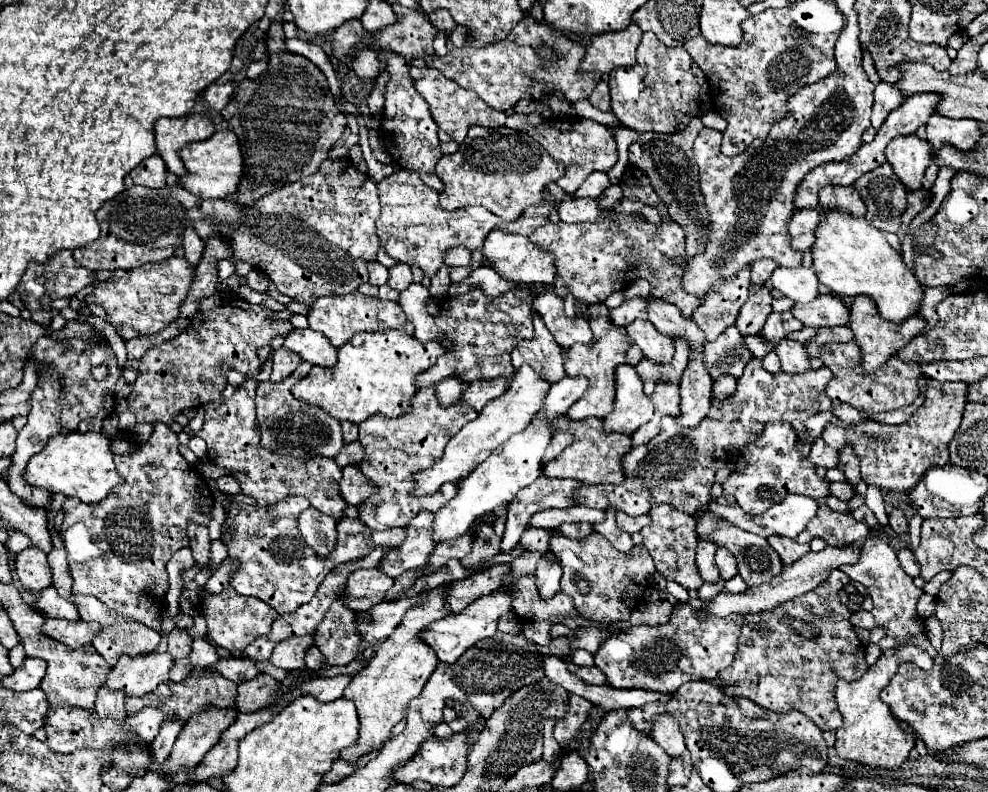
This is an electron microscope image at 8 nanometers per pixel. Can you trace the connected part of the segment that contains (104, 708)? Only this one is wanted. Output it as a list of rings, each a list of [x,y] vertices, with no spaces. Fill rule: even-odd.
[[[105,683],[97,691],[95,699],[95,713],[99,717],[111,717],[117,721],[123,721],[127,717],[125,713],[125,693],[113,693],[113,689],[105,689]]]

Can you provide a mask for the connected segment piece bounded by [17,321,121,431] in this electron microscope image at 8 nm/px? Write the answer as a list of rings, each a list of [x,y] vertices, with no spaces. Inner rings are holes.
[[[69,323],[63,331],[55,331],[51,335],[43,335],[35,347],[31,349],[31,356],[27,359],[23,381],[17,387],[17,391],[21,393],[33,393],[33,389],[37,387],[37,365],[53,365],[59,373],[61,379],[61,401],[62,412],[60,423],[61,426],[68,431],[75,431],[77,425],[83,419],[105,419],[113,413],[113,387],[117,383],[117,379],[121,377],[121,369],[117,367],[117,359],[111,351],[109,345],[89,345],[89,337],[93,337],[95,329],[89,327],[87,323]],[[77,337],[83,339],[81,343],[77,343]],[[97,365],[105,365],[109,369],[109,377],[105,377],[103,381],[95,381],[91,375],[91,369]]]

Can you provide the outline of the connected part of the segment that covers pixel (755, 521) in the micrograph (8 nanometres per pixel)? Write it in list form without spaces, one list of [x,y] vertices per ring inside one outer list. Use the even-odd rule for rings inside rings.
[[[787,495],[785,501],[769,507],[759,517],[741,511],[739,505],[733,507],[733,505],[713,503],[713,511],[743,531],[763,535],[763,537],[781,535],[781,537],[795,539],[801,533],[801,529],[805,529],[809,519],[815,517],[817,503],[805,495]]]

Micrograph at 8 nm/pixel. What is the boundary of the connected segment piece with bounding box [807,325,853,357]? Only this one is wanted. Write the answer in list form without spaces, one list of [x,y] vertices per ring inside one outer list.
[[[845,325],[845,327],[823,327],[817,331],[815,339],[811,343],[807,343],[807,351],[813,357],[819,357],[819,347],[825,343],[849,343],[853,341],[853,331]]]

